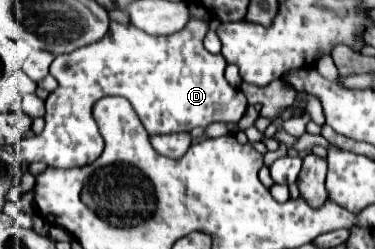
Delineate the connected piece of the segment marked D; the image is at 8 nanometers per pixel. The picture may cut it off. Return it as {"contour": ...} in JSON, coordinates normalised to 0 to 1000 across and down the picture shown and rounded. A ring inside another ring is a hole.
{"contour":[[[512,72],[496,112],[453,145],[400,145],[368,120],[357,96],[293,88],[293,129],[277,161],[261,161],[229,193],[208,193],[187,217],[149,225],[133,297],[155,321],[155,353],[123,394],[123,514],[112,538],[85,554],[59,554],[53,602],[69,651],[123,651],[144,675],[197,675],[245,659],[277,598],[277,566],[261,506],[245,474],[245,426],[277,386],[331,386],[363,442],[384,514],[400,546],[507,530],[523,506],[555,506],[565,490],[635,490],[656,450],[656,386],[619,353],[597,313],[603,241],[592,225],[560,217],[539,161],[555,129],[549,72]]]}

